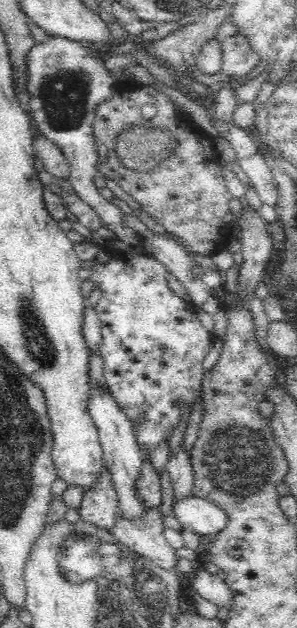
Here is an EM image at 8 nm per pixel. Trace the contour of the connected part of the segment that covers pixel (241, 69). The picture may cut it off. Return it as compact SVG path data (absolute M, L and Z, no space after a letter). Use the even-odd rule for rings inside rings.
M243 35L226 37L221 43L221 73L237 78L249 74L259 64L259 55Z

